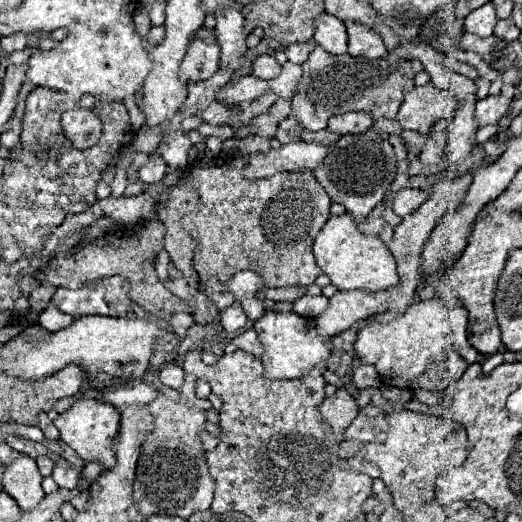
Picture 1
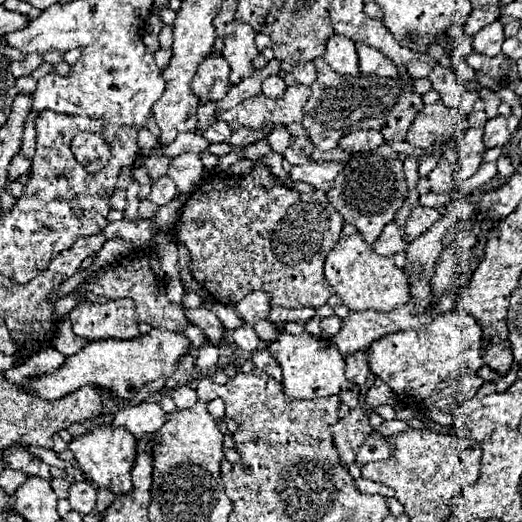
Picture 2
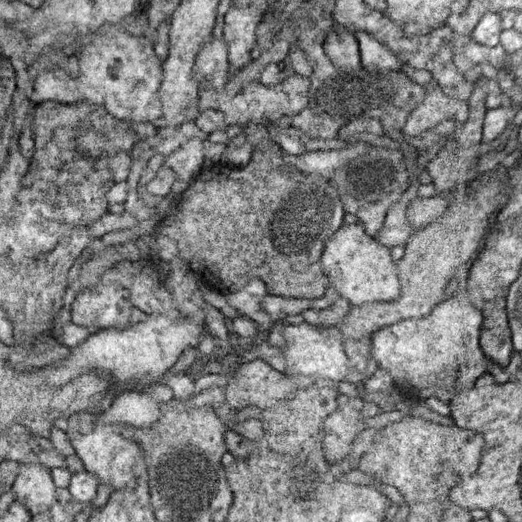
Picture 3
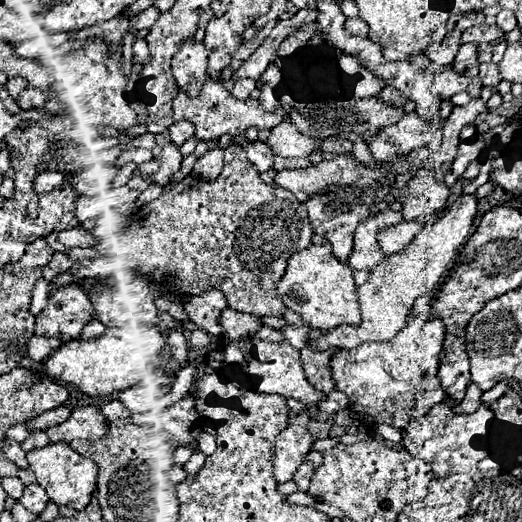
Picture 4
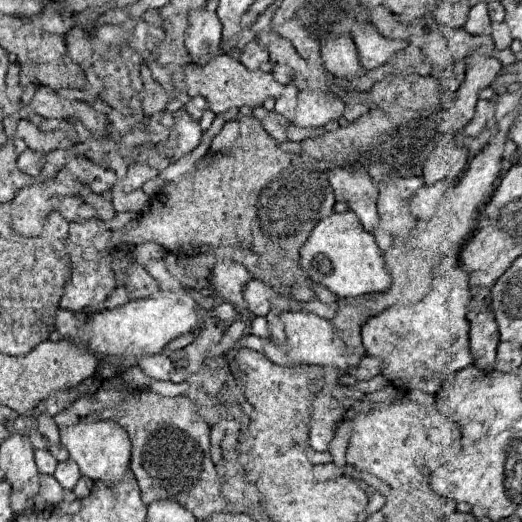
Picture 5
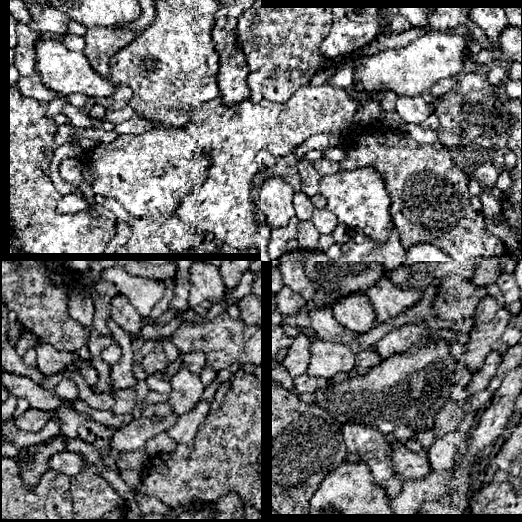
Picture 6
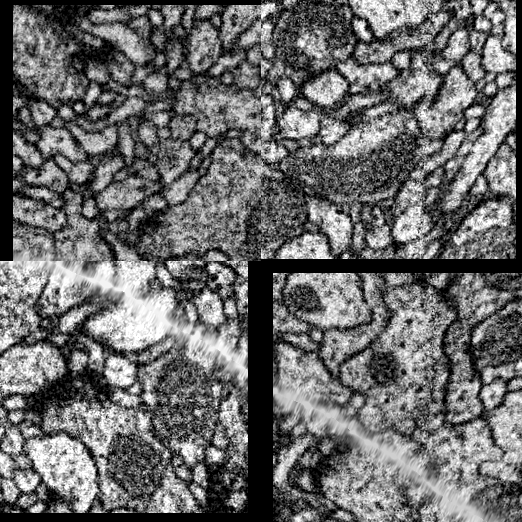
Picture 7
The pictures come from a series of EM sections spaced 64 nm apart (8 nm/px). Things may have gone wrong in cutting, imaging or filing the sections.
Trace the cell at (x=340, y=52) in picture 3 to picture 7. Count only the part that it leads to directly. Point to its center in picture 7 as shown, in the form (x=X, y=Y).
(x=329, y=89)

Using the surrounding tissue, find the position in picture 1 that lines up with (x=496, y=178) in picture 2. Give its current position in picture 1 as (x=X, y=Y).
(x=485, y=160)

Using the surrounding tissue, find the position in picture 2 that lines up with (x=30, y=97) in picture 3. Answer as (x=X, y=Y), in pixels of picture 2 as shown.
(x=31, y=106)

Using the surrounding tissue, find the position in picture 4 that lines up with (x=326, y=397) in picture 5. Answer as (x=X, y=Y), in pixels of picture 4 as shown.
(x=293, y=427)

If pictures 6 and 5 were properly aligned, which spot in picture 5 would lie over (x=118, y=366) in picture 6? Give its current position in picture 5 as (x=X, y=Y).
(x=117, y=108)

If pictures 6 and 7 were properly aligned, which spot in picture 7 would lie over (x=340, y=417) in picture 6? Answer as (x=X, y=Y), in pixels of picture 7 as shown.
(x=302, y=187)

